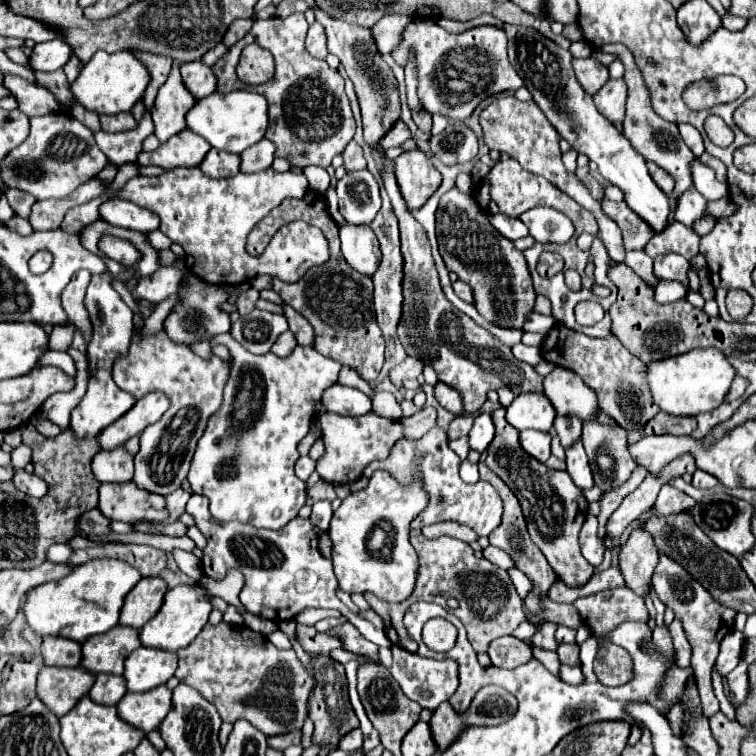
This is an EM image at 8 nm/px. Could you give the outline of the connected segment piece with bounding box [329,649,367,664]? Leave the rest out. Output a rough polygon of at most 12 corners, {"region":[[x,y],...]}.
{"region":[[334,649],[329,655],[340,663],[357,660],[367,662],[365,657],[357,656],[345,649]]}

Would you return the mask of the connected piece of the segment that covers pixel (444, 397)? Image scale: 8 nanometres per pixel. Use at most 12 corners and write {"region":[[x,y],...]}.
{"region":[[445,383],[435,385],[437,401],[451,413],[465,413],[463,397]]}

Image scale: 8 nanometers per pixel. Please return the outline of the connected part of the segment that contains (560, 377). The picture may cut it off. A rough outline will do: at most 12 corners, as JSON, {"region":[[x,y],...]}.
{"region":[[555,367],[543,393],[557,415],[577,413],[589,421],[597,397],[581,377]]}

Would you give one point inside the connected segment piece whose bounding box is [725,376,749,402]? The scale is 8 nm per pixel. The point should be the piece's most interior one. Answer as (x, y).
(739, 384)

